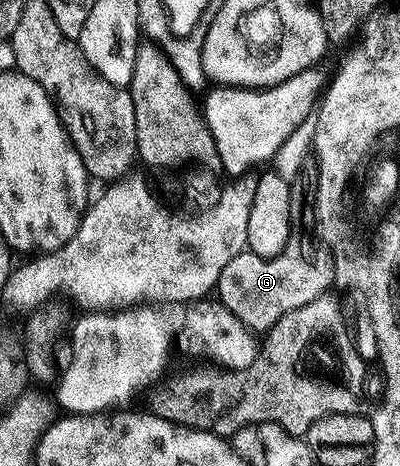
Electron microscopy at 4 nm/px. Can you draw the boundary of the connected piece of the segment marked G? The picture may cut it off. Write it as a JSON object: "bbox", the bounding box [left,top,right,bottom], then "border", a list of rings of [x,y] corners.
{"bbox":[216,159,336,331],"border":[[[306,159],[290,182],[290,234],[280,255],[261,257],[244,251],[236,255],[236,259],[232,259],[232,263],[228,263],[224,271],[220,271],[216,286],[217,300],[228,307],[228,311],[232,311],[232,315],[236,315],[236,319],[240,319],[240,323],[244,323],[251,331],[272,328],[282,316],[285,318],[312,299],[323,296],[329,290],[326,288],[334,279],[336,281],[335,258],[320,247],[310,229],[306,230],[306,205],[308,209],[317,181],[318,165],[314,159]]]}

